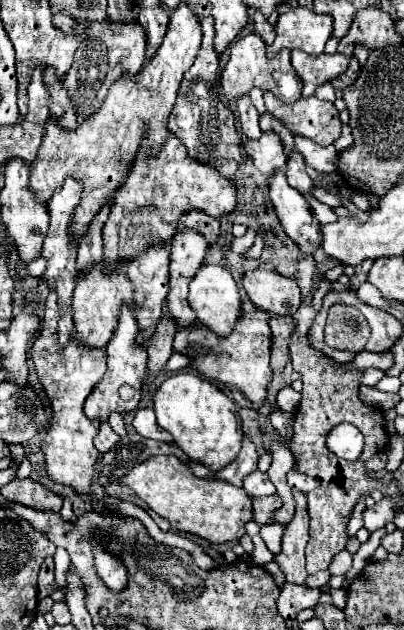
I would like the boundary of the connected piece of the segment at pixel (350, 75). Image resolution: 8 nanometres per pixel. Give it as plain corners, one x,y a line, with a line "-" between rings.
352,56
350,58
350,66
348,66
348,70
340,76
340,78
336,78
336,82
332,84
334,88
348,88
348,86
352,86
354,84
354,80
358,78
358,70
360,70
360,66
358,66
358,60

